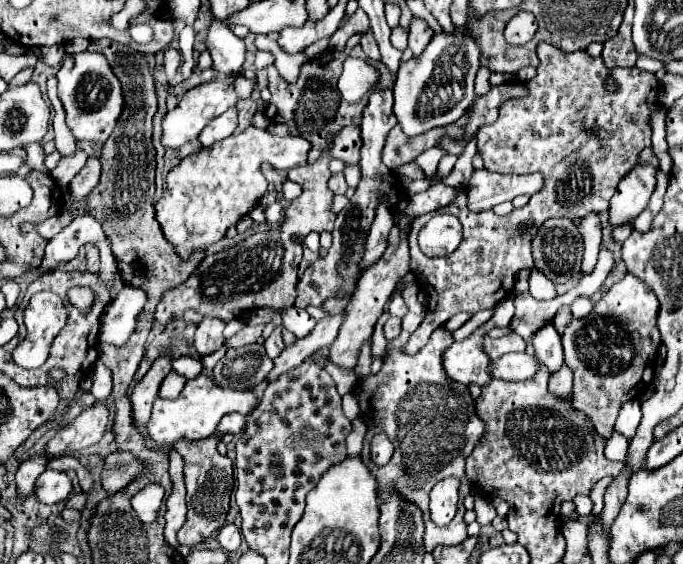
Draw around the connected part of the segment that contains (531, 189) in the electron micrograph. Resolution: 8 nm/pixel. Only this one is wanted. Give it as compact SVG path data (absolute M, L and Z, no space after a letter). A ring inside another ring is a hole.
M487 169L473 171L467 195L471 211L487 211L497 203L513 201L517 195L533 195L541 189L541 175L503 175Z

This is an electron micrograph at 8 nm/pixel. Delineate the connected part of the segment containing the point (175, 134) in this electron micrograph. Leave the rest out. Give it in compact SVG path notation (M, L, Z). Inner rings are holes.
M237 73L237 75L217 75L215 81L211 83L203 83L197 85L193 89L189 89L181 99L179 105L171 111L165 113L163 117L163 135L161 135L161 143L165 149L179 149L181 145L193 141L195 137L199 137L201 129L207 125L207 121L215 119L217 115L221 115L223 111L227 111L229 107L233 107L239 99L249 97L251 91L255 87L255 79L247 79L245 75Z

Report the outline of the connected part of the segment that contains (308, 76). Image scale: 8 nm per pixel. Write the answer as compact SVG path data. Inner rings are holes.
M327 51L307 63L301 65L299 77L295 83L287 83L275 65L269 65L269 91L271 91L271 101L269 105L275 107L275 117L279 117L281 123L289 127L289 135L299 135L311 143L311 159L309 163L315 163L321 155L321 151L327 147L327 133L339 133L345 125L351 123L361 123L361 113L363 107L367 105L367 97L361 97L357 103L347 103L343 97L333 97L337 93L335 85L341 75L345 61L345 53L341 51Z

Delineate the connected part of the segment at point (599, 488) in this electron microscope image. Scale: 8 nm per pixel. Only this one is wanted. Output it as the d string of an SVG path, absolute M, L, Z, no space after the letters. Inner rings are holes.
M603 477L595 487L593 487L593 491L591 491L591 501L593 501L593 515L599 515L601 513L601 509L603 509L603 495L605 495L605 489L609 487L609 483L611 483L613 479L611 477Z

